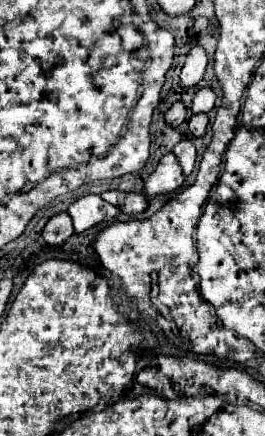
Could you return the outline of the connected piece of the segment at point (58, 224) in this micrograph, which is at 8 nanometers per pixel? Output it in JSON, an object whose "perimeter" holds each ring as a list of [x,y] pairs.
{"perimeter":[[[58,213],[58,215],[48,219],[48,223],[42,231],[42,237],[48,245],[62,245],[72,233],[74,233],[74,227],[72,227],[70,215],[68,213]]]}

